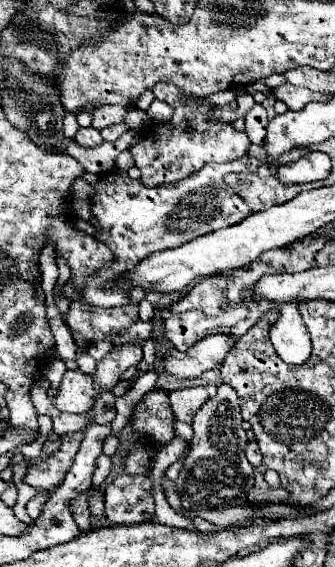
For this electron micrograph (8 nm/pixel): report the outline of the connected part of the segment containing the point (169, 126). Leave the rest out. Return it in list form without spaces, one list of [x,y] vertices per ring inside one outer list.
[[[156,84],[152,92],[158,100],[168,102],[174,108],[174,118],[170,122],[154,126],[142,142],[130,148],[136,168],[140,168],[142,172],[142,184],[160,186],[166,182],[176,182],[180,178],[186,178],[188,174],[194,174],[204,164],[232,162],[248,152],[252,144],[250,138],[242,130],[234,130],[232,124],[220,124],[210,120],[212,106],[202,106],[190,100],[182,102],[182,94],[186,96],[186,92],[176,88],[174,84]]]

